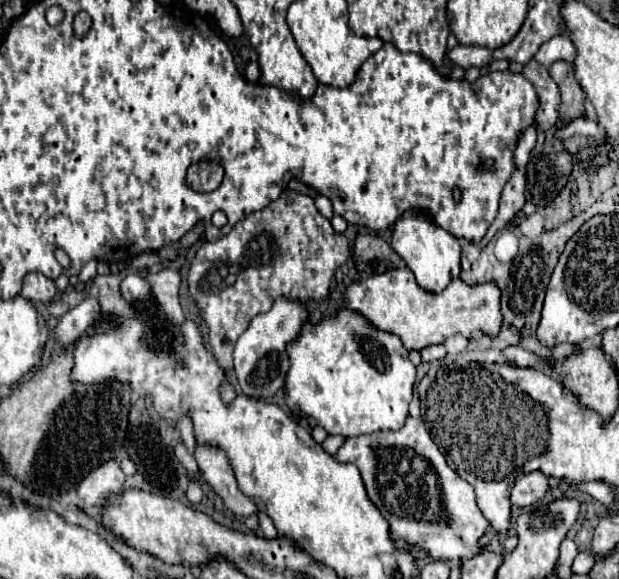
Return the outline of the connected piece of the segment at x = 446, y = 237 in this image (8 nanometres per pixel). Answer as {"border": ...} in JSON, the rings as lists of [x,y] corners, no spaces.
{"border":[[[407,210],[405,214],[399,216],[399,220],[393,224],[391,248],[405,260],[405,264],[413,270],[419,286],[425,290],[441,292],[451,282],[451,278],[460,276],[461,246],[459,240],[451,232],[437,226],[421,210]]]}

